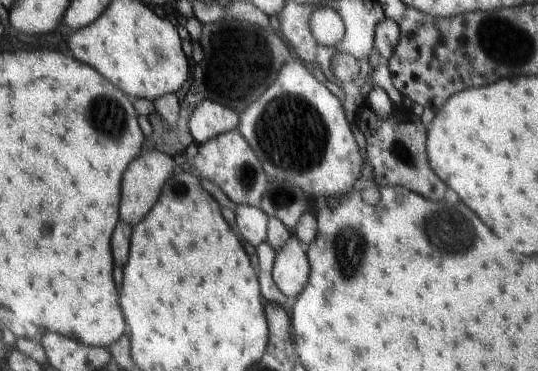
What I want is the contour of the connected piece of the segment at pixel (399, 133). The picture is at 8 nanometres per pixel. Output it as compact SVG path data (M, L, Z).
M367 103L358 106L354 125L365 135L367 161L373 167L373 180L379 186L402 186L423 198L443 200L447 186L429 166L426 128L411 122L411 118L401 118L401 114L381 120Z

